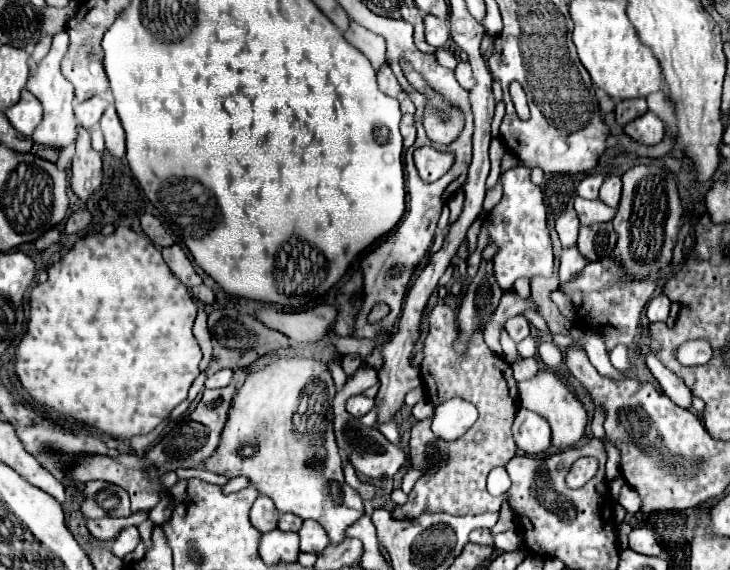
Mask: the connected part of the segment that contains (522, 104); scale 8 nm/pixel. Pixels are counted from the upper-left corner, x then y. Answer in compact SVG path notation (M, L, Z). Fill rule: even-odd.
M510 86L510 94L512 94L512 102L516 106L516 112L522 120L528 120L530 118L530 112L528 112L528 102L526 98L520 98L522 96L522 90L518 90L518 86Z

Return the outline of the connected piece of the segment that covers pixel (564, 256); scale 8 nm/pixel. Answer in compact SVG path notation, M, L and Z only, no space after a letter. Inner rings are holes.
M576 246L564 248L560 254L560 282L568 282L572 276L578 276L588 260L578 252Z

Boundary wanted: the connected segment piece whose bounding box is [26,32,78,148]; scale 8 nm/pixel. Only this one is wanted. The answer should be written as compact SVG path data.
M58 32L52 40L52 48L50 52L42 58L42 62L36 66L34 74L28 78L28 84L26 88L42 102L44 106L44 118L42 122L38 124L38 128L34 130L32 138L34 142L40 142L40 144L48 144L48 146L56 146L56 148L64 148L68 146L70 142L74 142L76 134L78 134L78 124L74 120L74 110L72 110L72 102L74 102L74 88L72 84L62 76L60 72L60 64L62 64L62 58L66 56L66 50L68 50L68 34L66 32Z

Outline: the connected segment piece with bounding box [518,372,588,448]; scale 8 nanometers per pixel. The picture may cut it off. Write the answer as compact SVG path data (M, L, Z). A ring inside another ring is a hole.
M540 372L530 380L518 382L518 398L524 408L538 412L540 416L544 416L548 420L548 424L552 428L552 444L556 448L574 446L584 436L586 420L588 420L586 410L584 410L582 402L552 372Z

